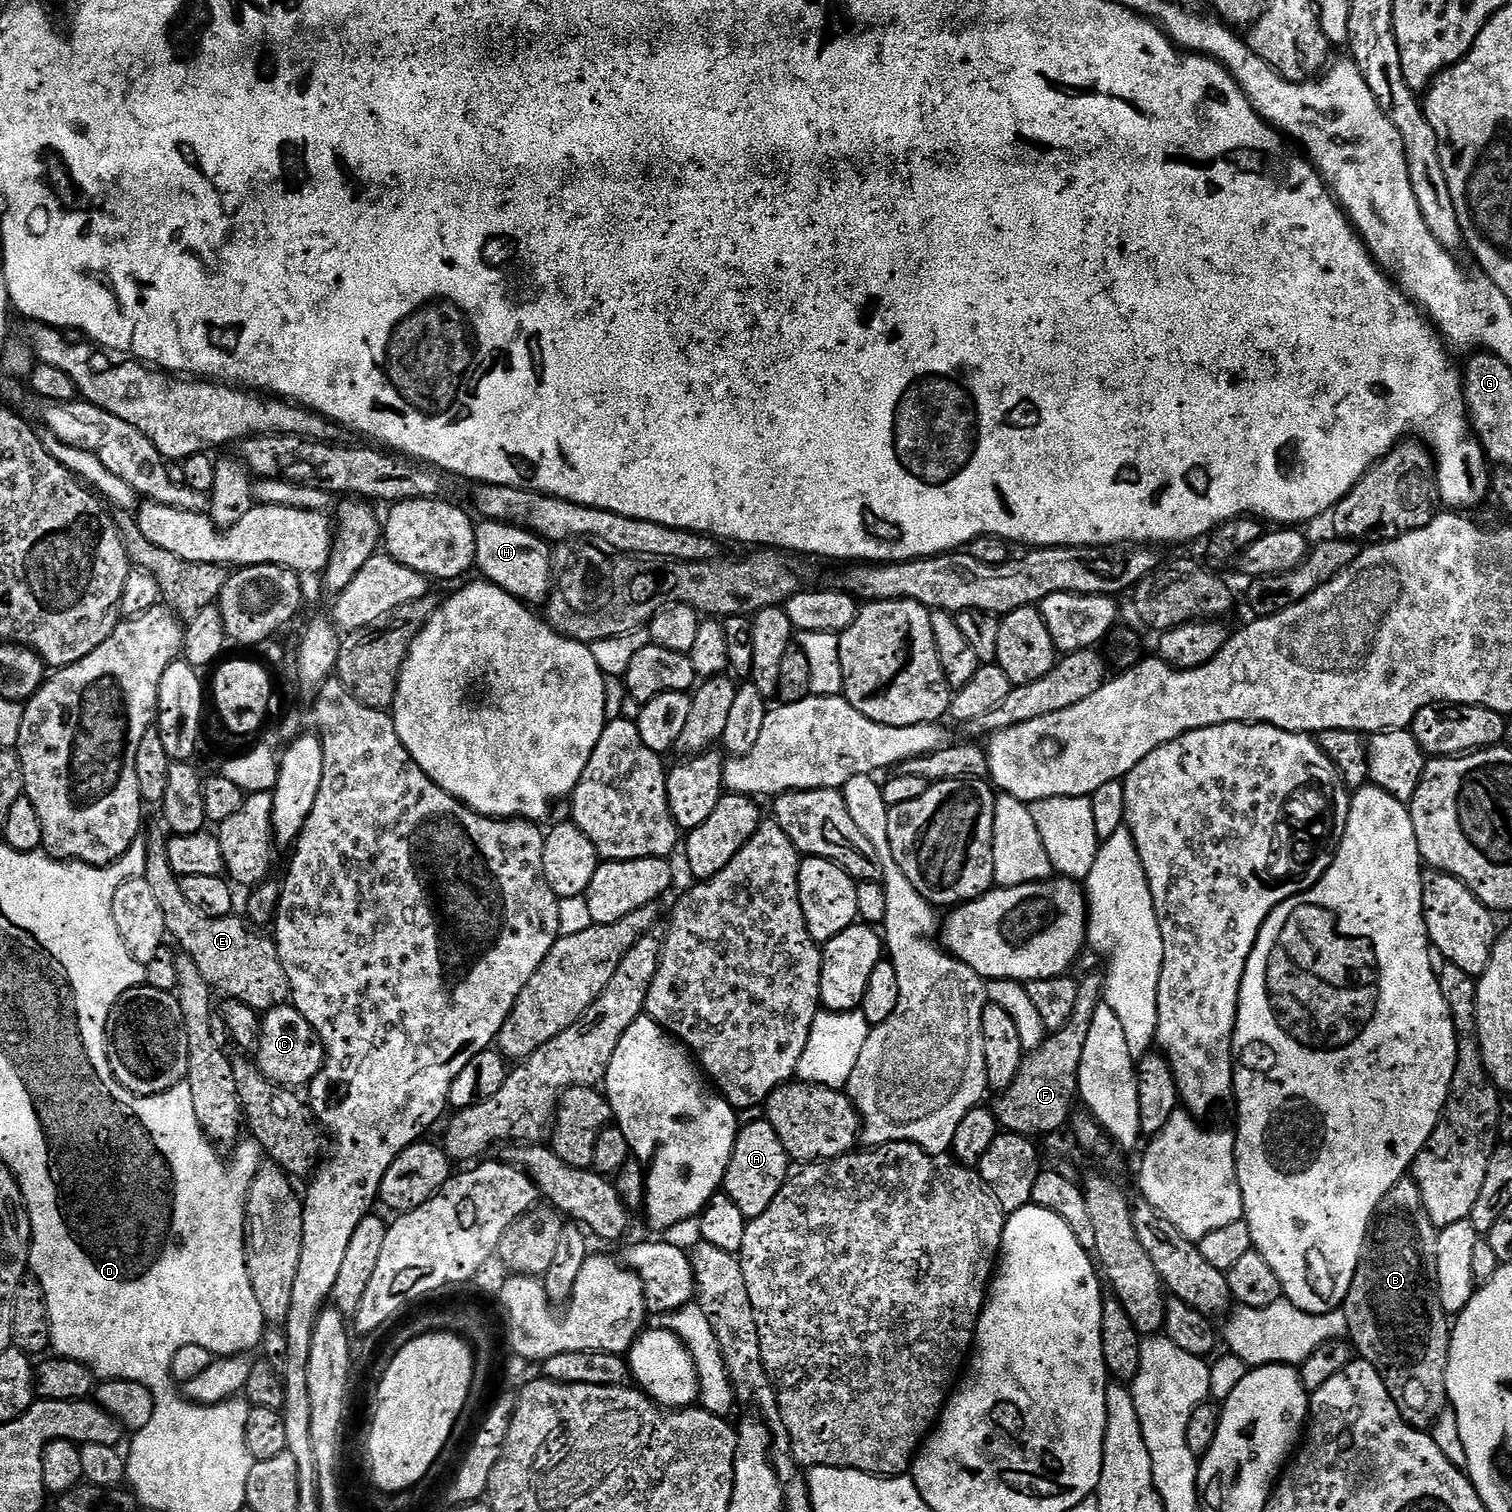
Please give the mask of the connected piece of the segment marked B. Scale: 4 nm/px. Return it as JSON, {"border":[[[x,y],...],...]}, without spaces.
{"border":[[[1399,1180],[1376,1207],[1364,1252],[1360,1255],[1360,1265],[1342,1310],[1348,1323],[1347,1339],[1355,1355],[1378,1369],[1386,1390],[1400,1408],[1402,1418],[1411,1428],[1431,1429],[1445,1408],[1449,1407],[1446,1374],[1452,1333],[1449,1313],[1445,1312],[1438,1294],[1438,1230],[1426,1214],[1426,1206],[1415,1180]]]}

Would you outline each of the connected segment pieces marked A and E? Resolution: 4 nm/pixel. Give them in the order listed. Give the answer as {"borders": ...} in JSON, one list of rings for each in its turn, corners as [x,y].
{"borders":[[[[767,1118],[759,1119],[737,1131],[722,1185],[723,1195],[729,1196],[749,1221],[762,1215],[770,1202],[774,1202],[790,1171],[788,1155],[782,1142],[778,1142],[778,1134],[774,1134],[774,1126],[770,1126]]],[[[163,827],[160,828],[150,829],[148,836],[146,832],[148,849],[146,850],[146,870],[142,879],[150,882],[150,891],[154,893],[154,899],[158,901],[158,907],[162,909],[165,933],[171,939],[173,936],[180,943],[179,951],[183,955],[194,958],[194,964],[198,966],[202,978],[206,978],[208,985],[219,995],[221,992],[221,997],[242,1002],[261,1014],[268,1012],[271,1008],[277,1008],[279,1004],[289,1003],[290,982],[286,978],[286,970],[282,970],[282,958],[278,958],[275,939],[271,935],[263,936],[260,933],[263,931],[249,926],[243,919],[240,921],[239,915],[206,918],[206,914],[200,913],[199,910],[194,910],[194,906],[190,906],[190,902],[186,902],[186,897],[182,895],[180,877],[174,874],[174,870],[170,866],[170,854],[168,853],[169,833]]]]}

